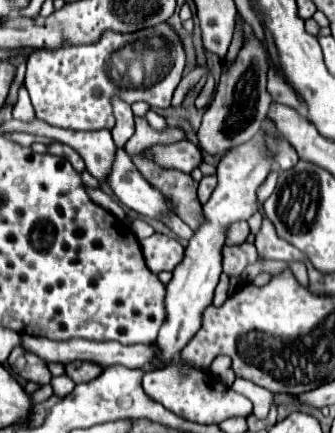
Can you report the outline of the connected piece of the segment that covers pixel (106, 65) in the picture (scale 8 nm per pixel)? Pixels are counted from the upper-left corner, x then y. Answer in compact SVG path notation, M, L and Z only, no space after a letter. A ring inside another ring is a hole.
M160 24L156 28L134 32L134 34L106 32L96 44L90 44L90 46L62 46L58 50L36 50L28 58L24 84L26 84L26 90L30 92L36 118L52 126L70 128L70 130L102 130L102 128L110 130L114 128L110 96L120 96L128 104L144 100L152 108L168 108L172 102L172 94L176 86L180 84L184 64L186 64L186 56L184 56L180 38L174 34L174 30L168 24ZM148 38L160 38L170 48L168 74L150 86L136 86L130 82L124 84L124 78L118 78L116 72L112 72L112 54L128 44L144 42Z

